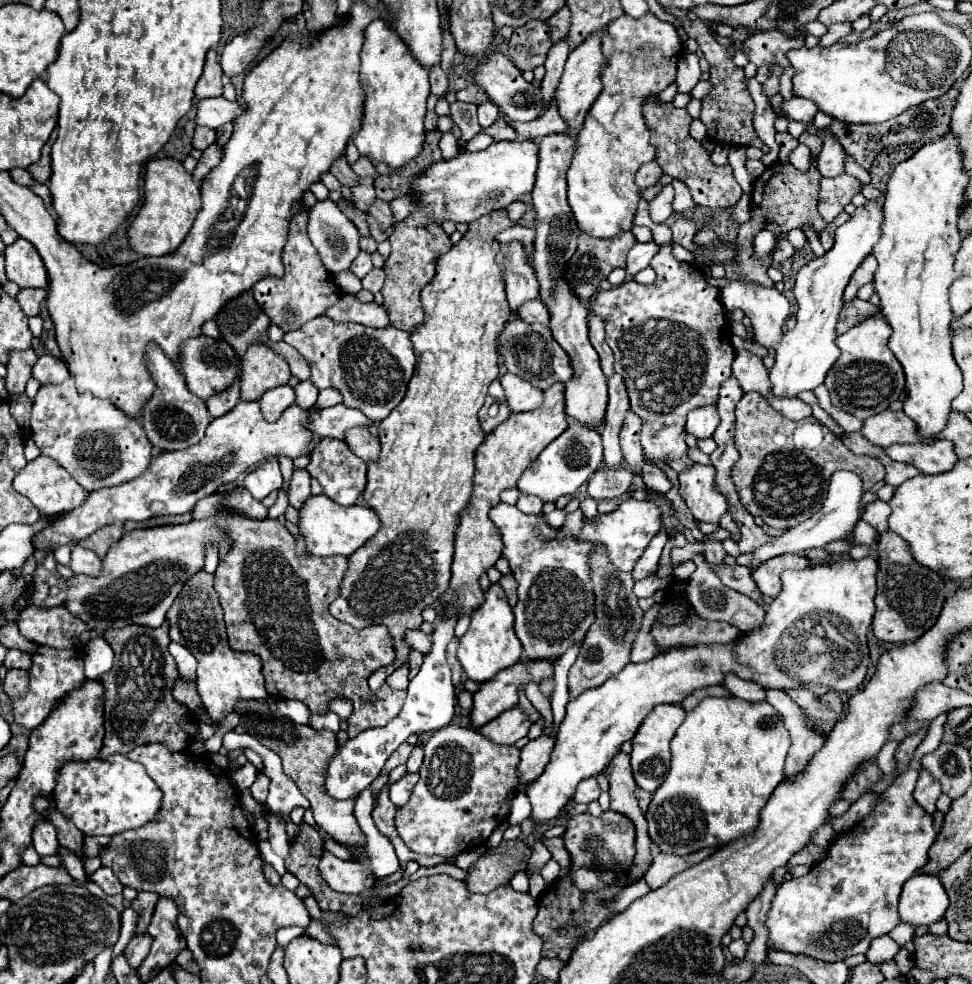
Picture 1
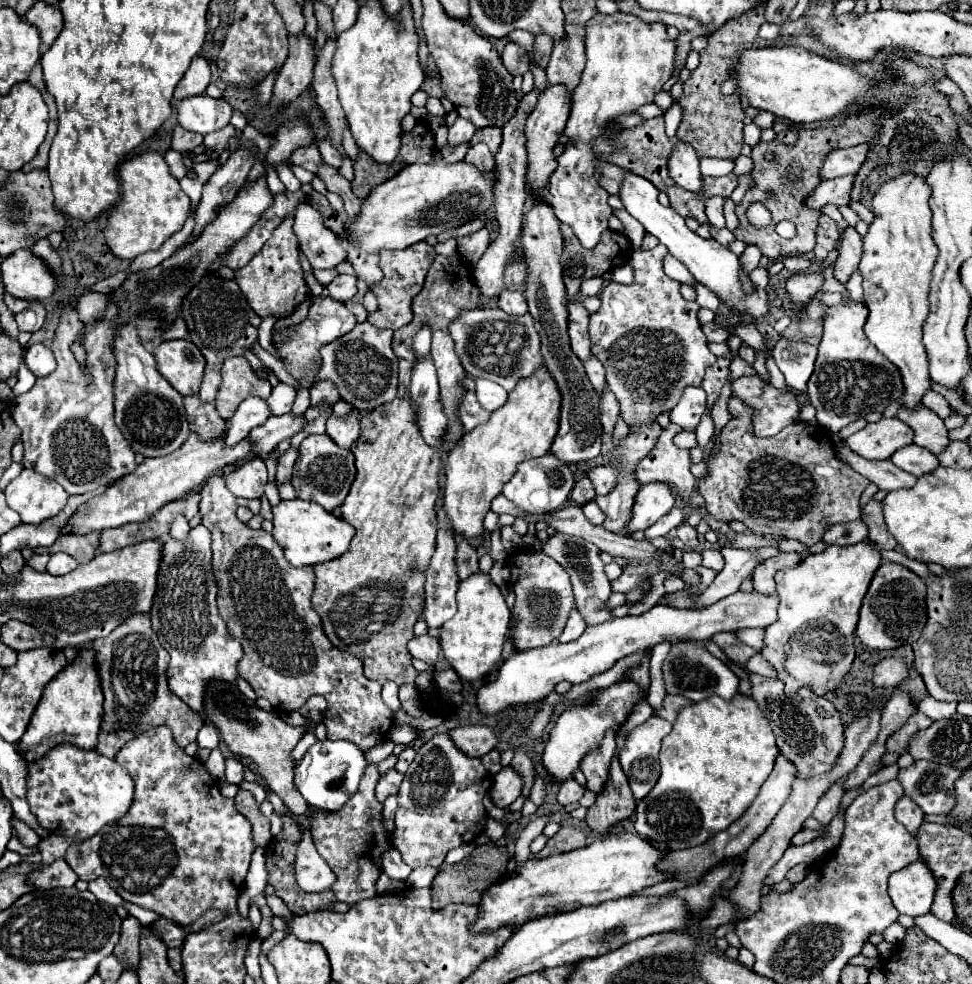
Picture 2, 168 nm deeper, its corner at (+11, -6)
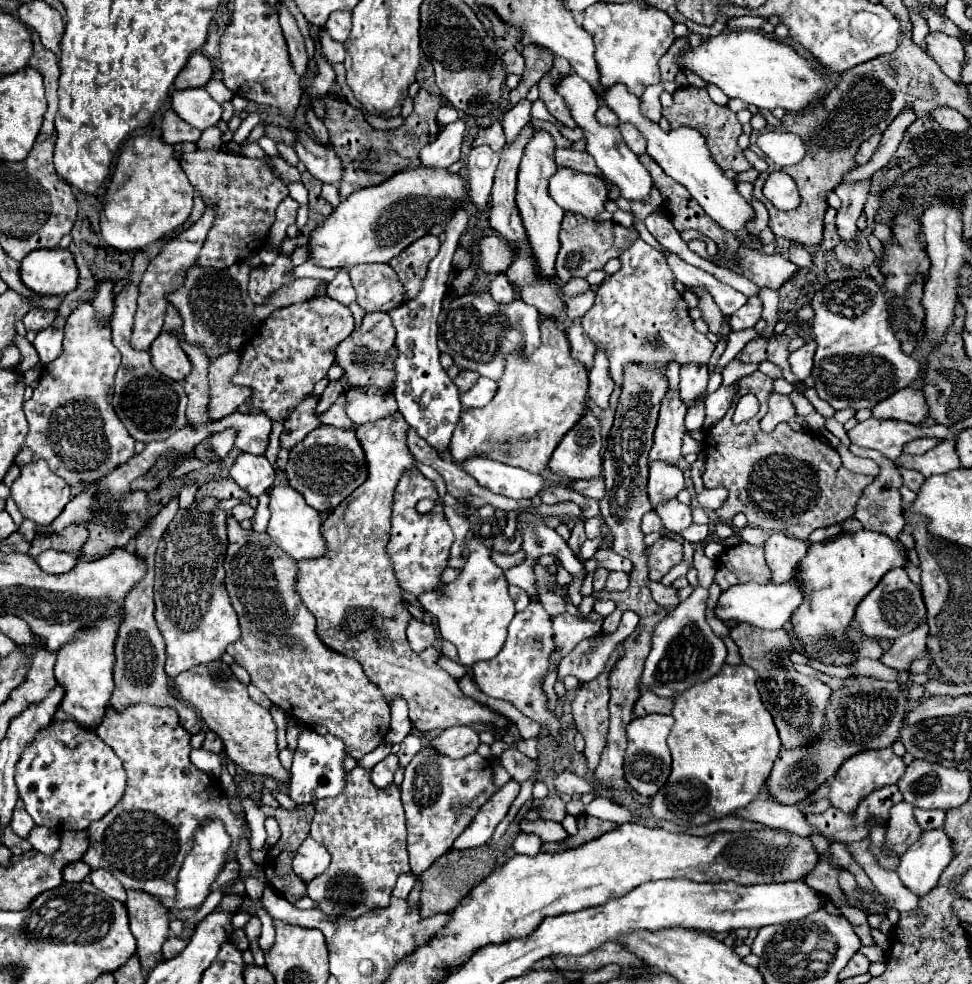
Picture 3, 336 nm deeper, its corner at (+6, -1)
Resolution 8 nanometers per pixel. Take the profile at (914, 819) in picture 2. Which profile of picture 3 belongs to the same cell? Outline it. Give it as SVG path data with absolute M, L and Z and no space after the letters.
M898 802L890 808L890 820L888 820L888 834L886 834L886 840L884 840L884 846L882 846L882 852L888 854L888 856L902 856L908 846L912 842L916 842L916 836L920 836L922 828L916 824L914 820L914 814L912 814L914 806L908 806L906 802Z

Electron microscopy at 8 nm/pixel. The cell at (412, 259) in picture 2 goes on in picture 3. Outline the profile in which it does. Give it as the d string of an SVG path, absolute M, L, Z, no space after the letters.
M426 234L424 238L412 242L412 246L404 250L404 254L392 258L390 266L398 274L400 282L406 286L406 300L412 300L418 294L428 262L438 254L438 250L440 250L440 240L432 234Z

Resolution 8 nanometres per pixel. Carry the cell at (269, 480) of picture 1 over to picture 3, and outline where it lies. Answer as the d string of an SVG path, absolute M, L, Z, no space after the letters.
M240 454L230 468L230 478L250 496L260 496L274 484L276 470L266 460L266 456Z

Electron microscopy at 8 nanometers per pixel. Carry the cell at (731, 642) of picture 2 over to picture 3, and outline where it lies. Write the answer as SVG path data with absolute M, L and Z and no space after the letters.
M738 624L730 630L732 640L740 648L742 662L758 672L758 690L764 706L774 716L780 740L784 746L806 746L824 732L824 708L832 690L818 678L802 676L792 668L788 650L792 648L792 634L784 628L780 630L762 630L750 624Z

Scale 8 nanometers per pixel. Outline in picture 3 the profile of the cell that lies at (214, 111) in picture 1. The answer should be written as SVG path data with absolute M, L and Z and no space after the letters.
M204 88L174 90L170 96L170 104L184 122L198 130L216 126L222 112L220 104Z

